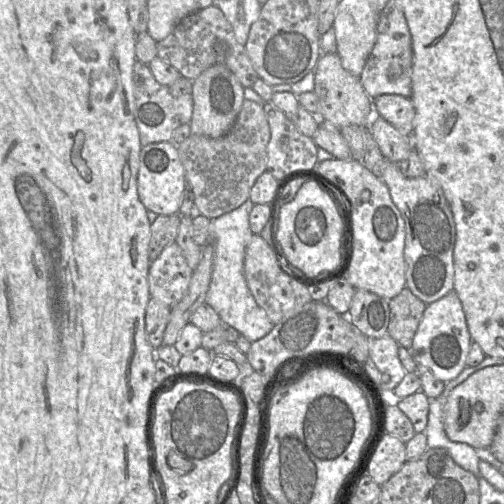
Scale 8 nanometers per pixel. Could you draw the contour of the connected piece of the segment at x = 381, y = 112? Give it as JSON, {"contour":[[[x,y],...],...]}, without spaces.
{"contour":[[[382,94],[372,100],[374,114],[382,117],[401,134],[411,136],[415,109],[410,98]]]}

